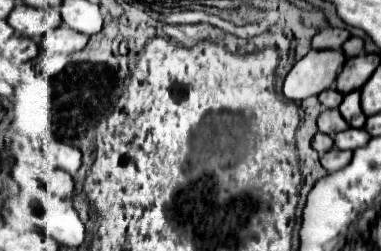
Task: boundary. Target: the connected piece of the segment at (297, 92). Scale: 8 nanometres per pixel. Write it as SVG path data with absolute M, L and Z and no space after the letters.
M310 50L288 72L284 80L284 96L296 102L318 96L334 84L344 62L346 54L342 54L342 50Z

